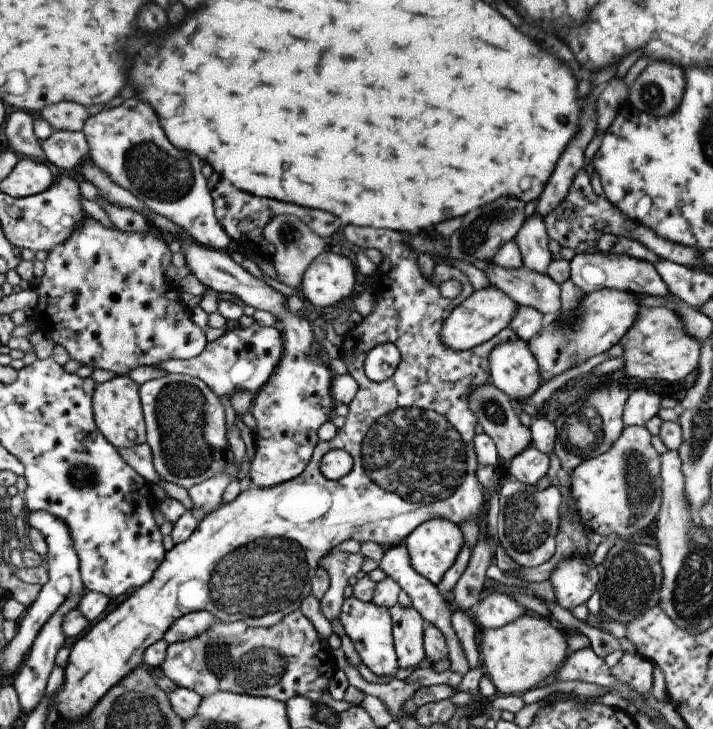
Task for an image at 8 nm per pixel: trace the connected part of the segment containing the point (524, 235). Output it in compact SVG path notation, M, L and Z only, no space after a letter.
M538 213L528 216L515 236L523 265L531 271L545 273L552 258L548 250L550 240L545 219Z

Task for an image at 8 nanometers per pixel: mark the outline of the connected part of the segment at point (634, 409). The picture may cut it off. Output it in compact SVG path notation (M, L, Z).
M636 389L629 394L623 408L624 426L644 425L650 418L658 414L660 407L660 395Z

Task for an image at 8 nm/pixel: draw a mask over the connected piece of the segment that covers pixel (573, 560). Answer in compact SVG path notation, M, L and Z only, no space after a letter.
M572 555L562 559L549 576L556 603L571 610L584 604L597 591L599 572L588 564L588 559Z

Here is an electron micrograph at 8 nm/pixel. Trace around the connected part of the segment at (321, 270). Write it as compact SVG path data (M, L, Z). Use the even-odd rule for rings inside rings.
M329 248L319 254L306 269L300 295L314 306L328 308L346 300L356 286L356 266L342 254Z

